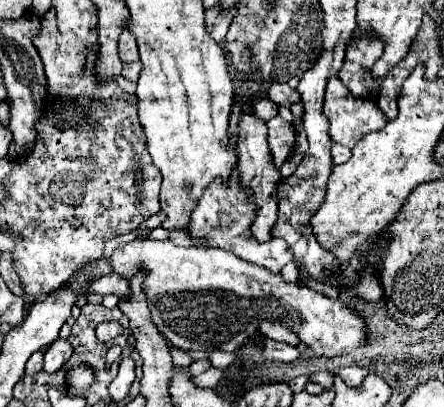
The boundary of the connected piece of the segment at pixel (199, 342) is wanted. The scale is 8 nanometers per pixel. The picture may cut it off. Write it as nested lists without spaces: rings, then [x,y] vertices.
[[[129,241],[113,251],[109,257],[111,267],[121,277],[131,277],[135,273],[135,265],[143,265],[147,269],[147,281],[143,281],[143,289],[147,289],[147,297],[151,301],[153,321],[159,331],[179,349],[203,349],[203,351],[227,351],[235,353],[251,333],[257,331],[261,321],[279,321],[291,327],[299,339],[321,357],[337,357],[345,355],[351,349],[365,343],[365,321],[347,309],[339,299],[329,299],[305,285],[285,283],[279,273],[271,273],[255,263],[247,263],[241,257],[235,257],[231,251],[219,247],[177,247],[169,241]]]

